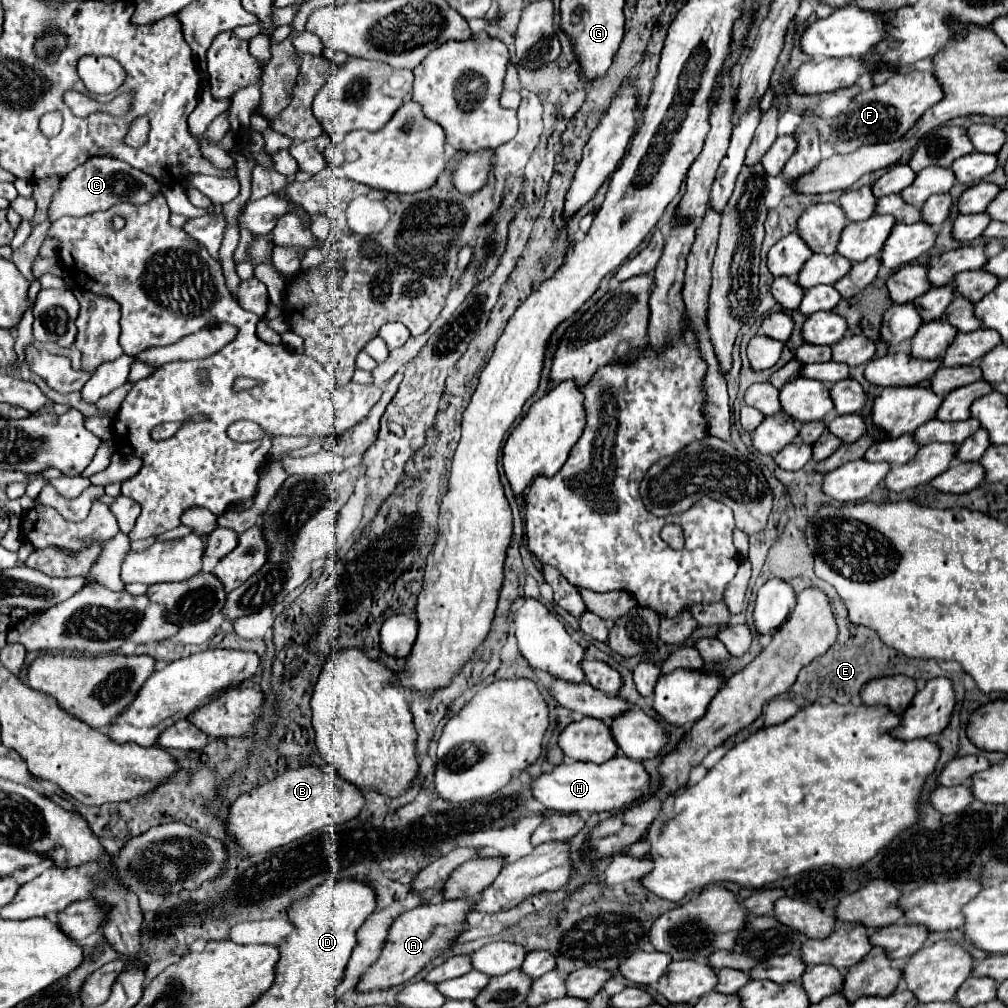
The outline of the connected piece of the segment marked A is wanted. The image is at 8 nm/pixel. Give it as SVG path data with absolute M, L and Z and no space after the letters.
M442 901L442 903L426 903L418 905L418 909L402 913L390 927L384 947L380 949L380 957L368 967L368 971L358 979L356 991L370 993L374 989L386 989L392 985L402 985L412 979L422 967L426 967L436 955L446 951L454 937L468 927L466 915L472 909L472 903L466 901Z

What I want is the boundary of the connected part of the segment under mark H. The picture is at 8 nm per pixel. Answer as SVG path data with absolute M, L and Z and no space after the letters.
M612 757L606 763L560 763L552 771L542 773L540 777L532 779L532 795L538 799L546 809L564 811L564 813L578 813L578 811L616 811L634 799L648 795L648 773L644 771L640 761L632 761L626 757Z

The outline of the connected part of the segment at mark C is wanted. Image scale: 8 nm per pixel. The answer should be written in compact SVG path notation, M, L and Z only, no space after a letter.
M92 157L92 159L88 159L88 163L76 167L76 171L68 173L62 179L60 189L54 193L52 203L48 207L48 219L56 221L66 215L84 217L84 215L90 215L96 211L106 211L122 201L142 205L142 203L152 201L158 195L162 195L162 185L156 179L152 179L150 175L140 173L126 161L112 159L112 157Z

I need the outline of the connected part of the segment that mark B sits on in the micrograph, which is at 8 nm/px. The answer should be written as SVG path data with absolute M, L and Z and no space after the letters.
M300 767L240 795L230 807L226 833L234 839L242 857L258 855L292 843L326 825L346 823L358 815L362 805L362 793L348 781L338 775L328 775L318 767Z

